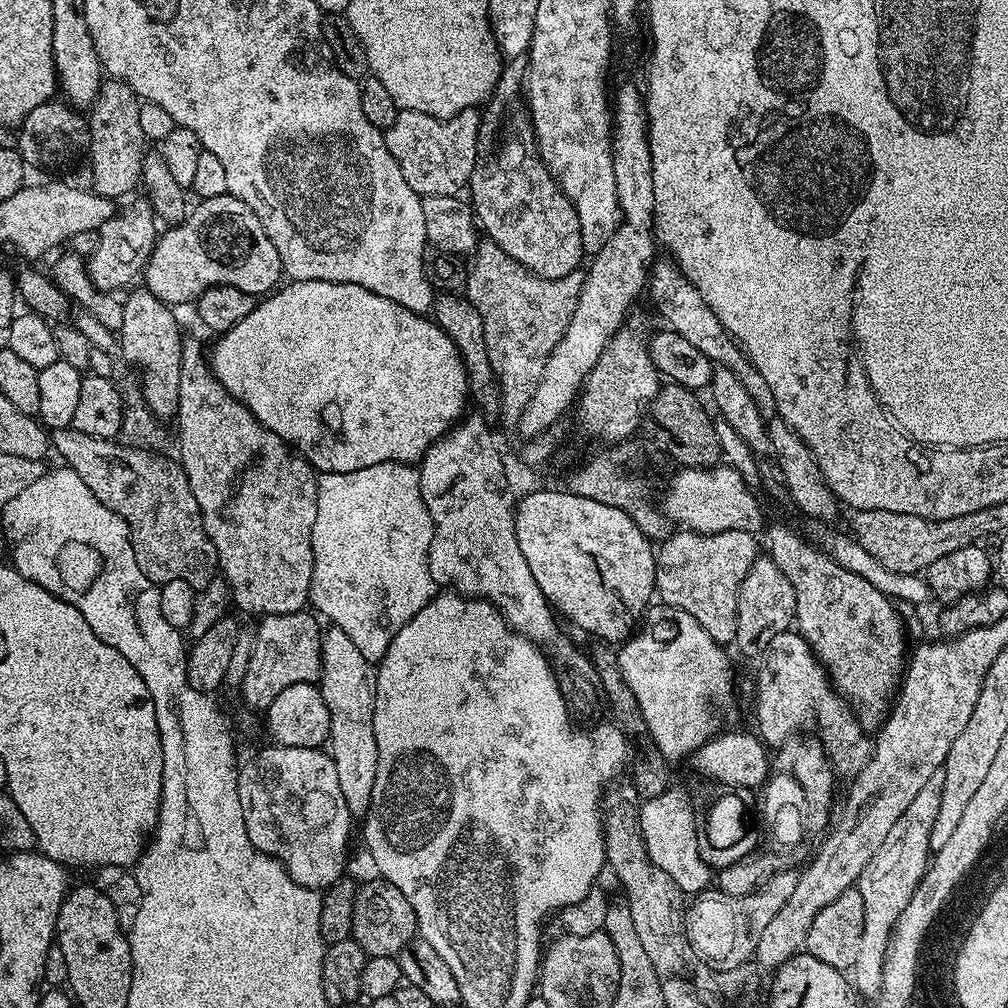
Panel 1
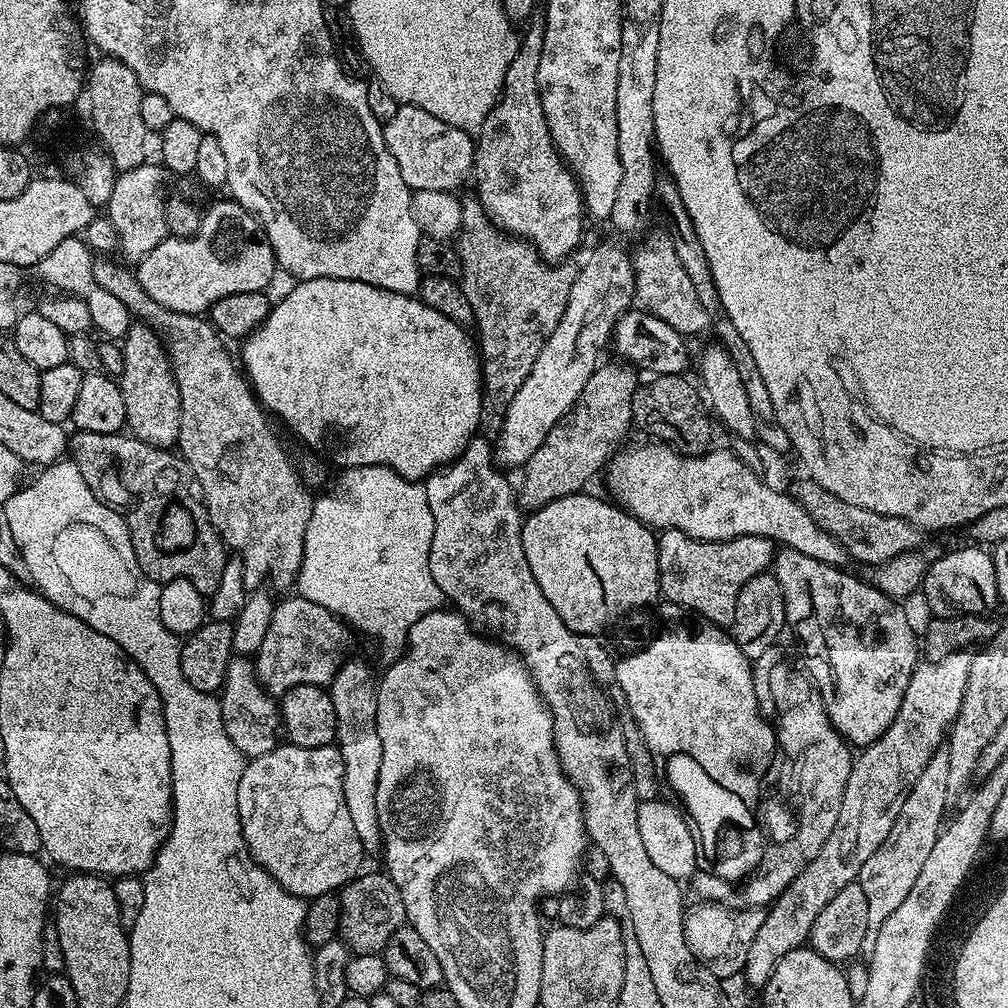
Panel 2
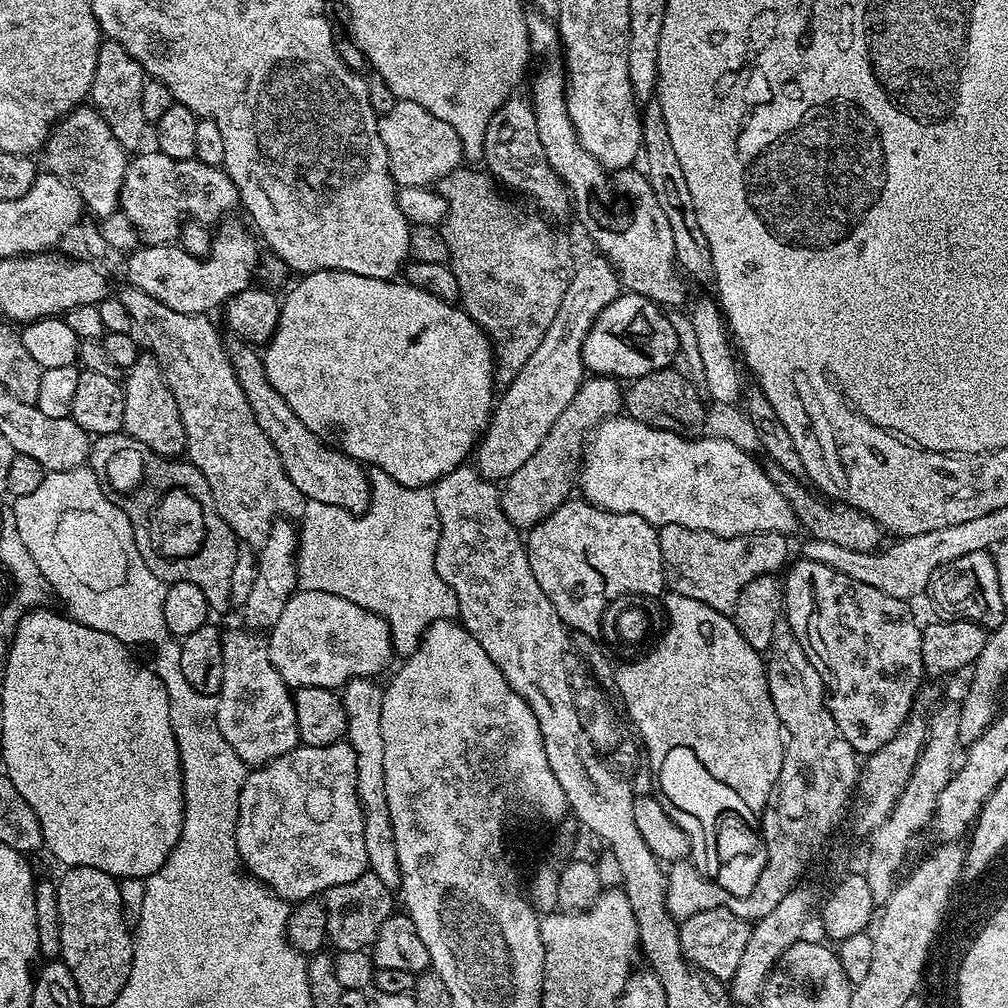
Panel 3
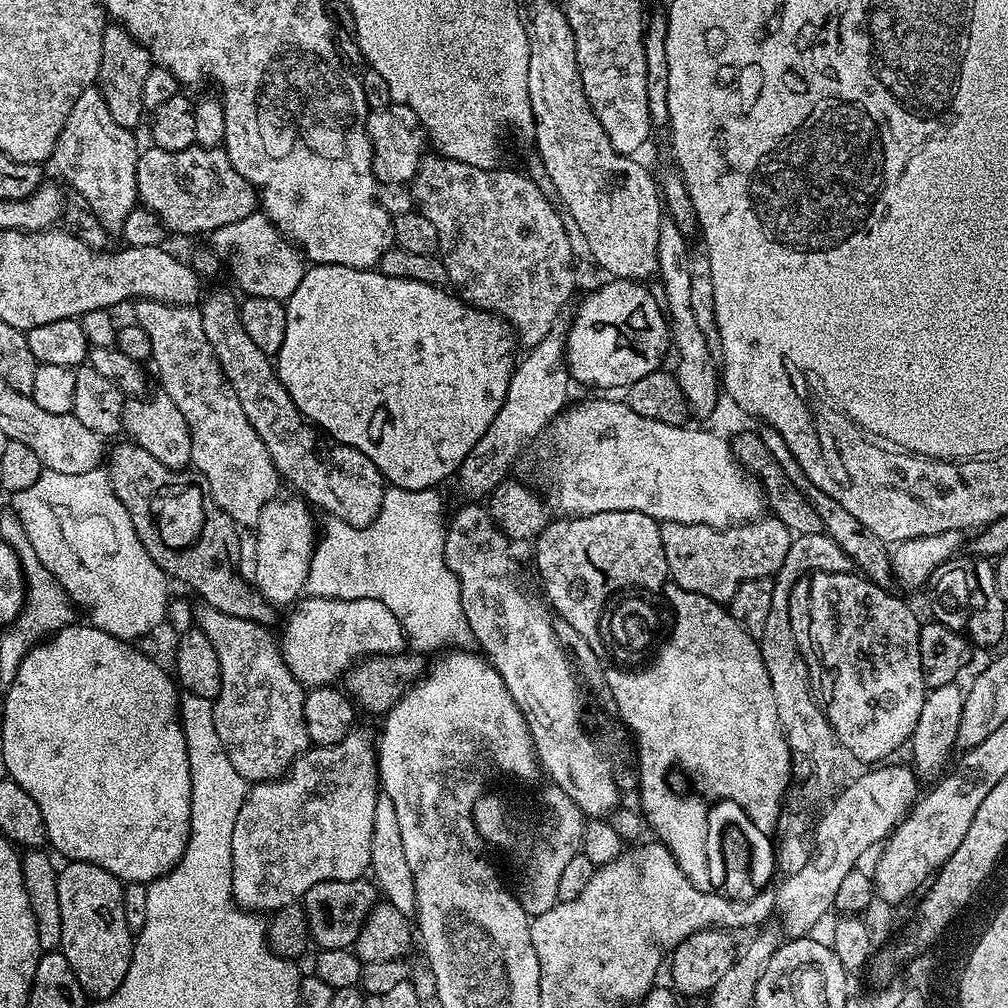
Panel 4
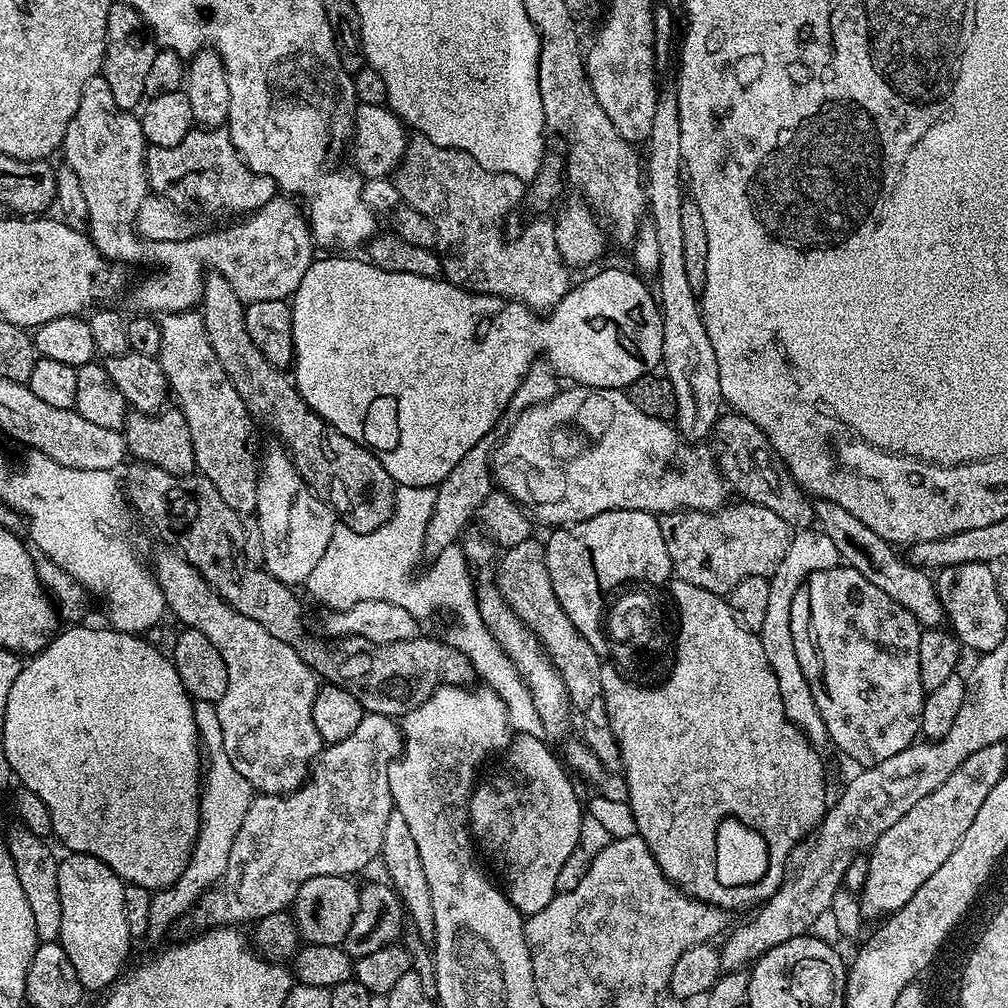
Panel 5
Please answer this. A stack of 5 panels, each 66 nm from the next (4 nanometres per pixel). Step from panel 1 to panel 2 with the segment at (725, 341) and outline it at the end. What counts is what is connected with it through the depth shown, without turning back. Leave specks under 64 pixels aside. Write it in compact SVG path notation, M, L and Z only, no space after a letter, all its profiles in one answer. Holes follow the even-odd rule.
M662 230L657 236L647 236L643 237L644 244L638 245L636 252L634 248L631 253L636 283L635 299L639 307L662 318L666 326L674 326L674 330L678 330L685 338L693 338L699 332L707 333L710 328L709 316L702 302L698 300L693 282L690 282L689 275L682 268L669 233Z

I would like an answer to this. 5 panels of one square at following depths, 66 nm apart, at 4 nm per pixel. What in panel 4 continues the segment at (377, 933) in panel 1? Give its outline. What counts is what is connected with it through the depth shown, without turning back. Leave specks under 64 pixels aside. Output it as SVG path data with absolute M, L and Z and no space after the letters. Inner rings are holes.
M371 879L331 880L310 886L302 907L308 919L308 934L320 948L352 948L368 915L378 903L378 889Z

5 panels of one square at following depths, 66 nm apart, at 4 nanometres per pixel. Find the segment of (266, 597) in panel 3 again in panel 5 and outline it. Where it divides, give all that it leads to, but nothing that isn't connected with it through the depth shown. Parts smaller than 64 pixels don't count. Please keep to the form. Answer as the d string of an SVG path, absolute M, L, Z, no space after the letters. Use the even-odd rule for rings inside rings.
M275 447L258 460L260 477L254 517L262 530L265 555L262 567L280 584L303 585L310 578L310 570L318 566L318 558L326 554L326 546L330 546L330 538L338 526L338 517L301 478L283 447Z

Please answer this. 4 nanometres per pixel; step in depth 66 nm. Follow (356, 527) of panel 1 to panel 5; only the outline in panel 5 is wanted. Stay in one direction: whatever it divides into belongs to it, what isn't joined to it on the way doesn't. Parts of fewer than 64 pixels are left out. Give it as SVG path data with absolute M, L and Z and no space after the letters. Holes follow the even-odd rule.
M399 486L396 489L392 517L382 526L378 526L373 532L355 532L352 528L337 526L330 538L330 546L326 546L326 554L318 558L318 566L310 570L310 578L306 582L306 589L320 604L325 604L328 610L343 610L354 606L358 602L367 600L381 600L382 602L394 602L394 606L402 606L416 620L427 621L427 616L435 612L452 612L456 619L456 625L446 635L447 643L466 654L466 658L472 663L472 671L480 676L485 685L496 691L498 698L508 711L508 723L517 733L528 732L531 736L540 736L543 724L538 718L536 703L532 701L530 690L524 684L524 679L518 674L518 670L512 664L512 660L498 646L498 642L490 634L490 630L482 622L480 611L476 605L476 584L472 580L473 569L464 556L464 549L453 546L442 550L431 561L432 565L421 576L416 576L416 567L420 564L420 556L425 555L424 539L426 538L426 526L430 522L430 514L434 510L434 498L436 488L423 488L422 486Z

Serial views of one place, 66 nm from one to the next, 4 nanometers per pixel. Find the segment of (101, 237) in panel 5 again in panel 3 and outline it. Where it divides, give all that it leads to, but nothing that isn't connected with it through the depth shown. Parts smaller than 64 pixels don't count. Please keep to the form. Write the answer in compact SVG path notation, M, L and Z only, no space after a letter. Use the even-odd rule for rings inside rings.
M91 106L73 108L53 127L51 134L48 135L48 141L43 146L43 156L45 162L48 163L47 171L54 173L58 178L62 178L62 182L69 184L80 195L80 200L86 205L87 211L89 213L92 211L96 215L93 217L103 218L118 211L120 191L130 156L118 142L118 138L114 138L110 126L106 126L106 122L96 113L95 108Z

